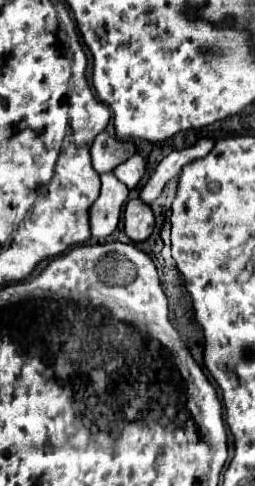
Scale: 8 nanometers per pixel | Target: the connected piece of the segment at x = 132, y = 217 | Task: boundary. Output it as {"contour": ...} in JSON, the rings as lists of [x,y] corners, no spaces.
{"contour":[[[132,199],[124,211],[124,231],[134,241],[146,241],[154,231],[154,213],[150,205],[142,203],[140,199]]]}

